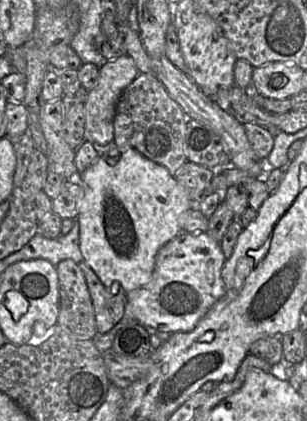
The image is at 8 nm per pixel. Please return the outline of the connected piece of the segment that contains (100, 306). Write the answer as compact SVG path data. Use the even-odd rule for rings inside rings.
M84 260L78 263L78 266L85 276L91 296L97 333L106 334L124 317L126 297L109 293L96 273Z

